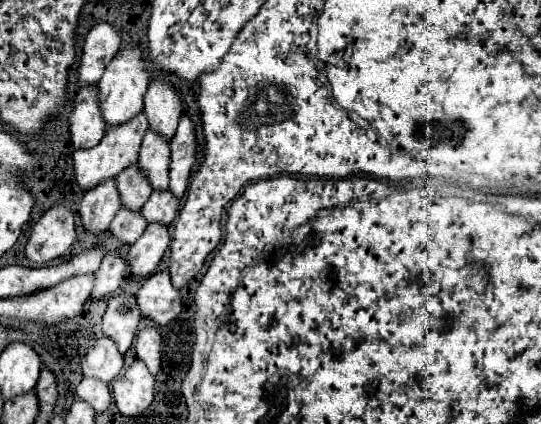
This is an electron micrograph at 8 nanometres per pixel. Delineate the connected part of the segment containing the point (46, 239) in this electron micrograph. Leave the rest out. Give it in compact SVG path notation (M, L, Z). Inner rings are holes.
M53 205L33 225L25 255L37 265L63 255L75 241L75 215L67 205Z

